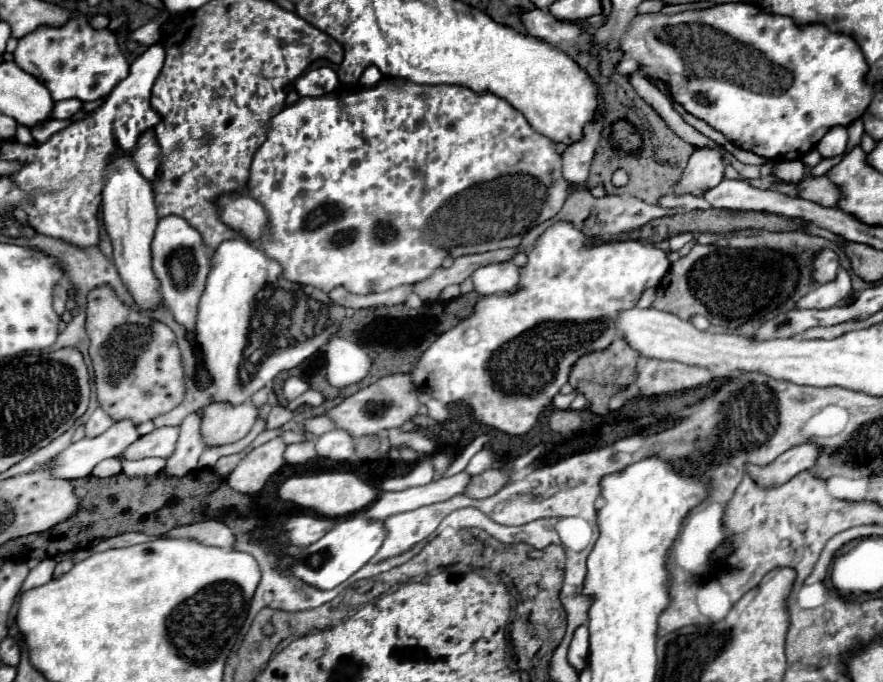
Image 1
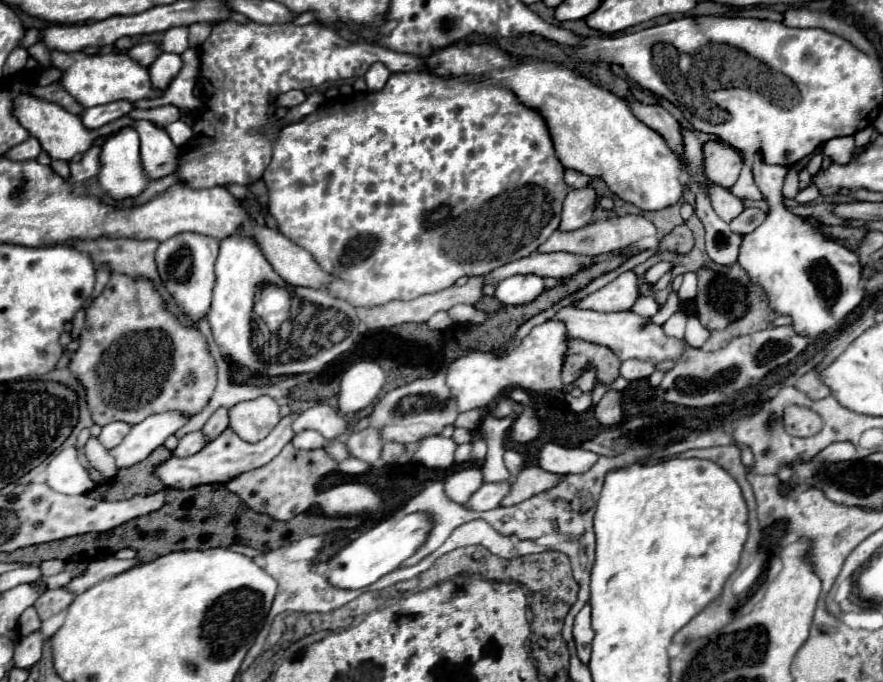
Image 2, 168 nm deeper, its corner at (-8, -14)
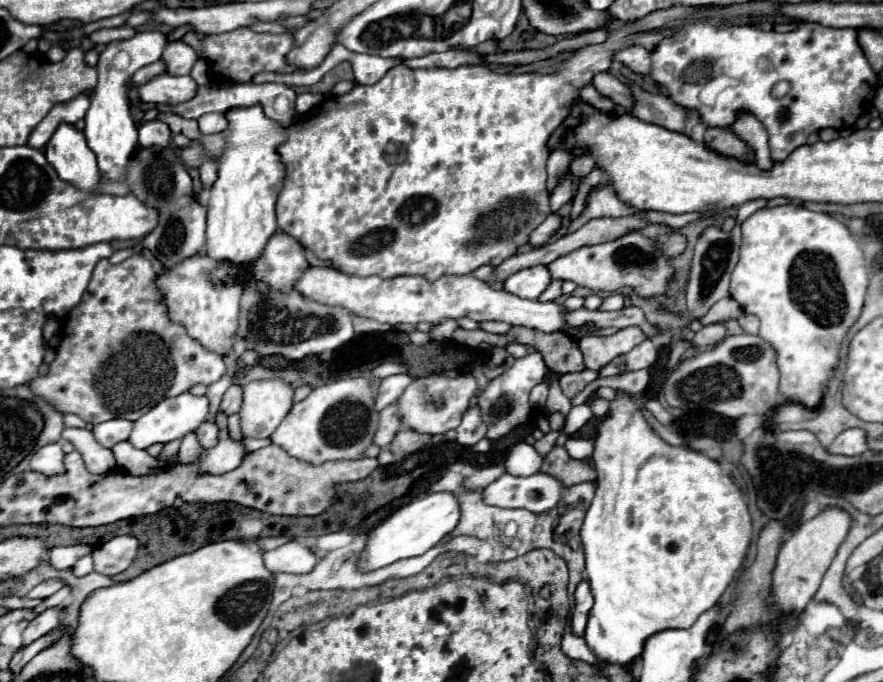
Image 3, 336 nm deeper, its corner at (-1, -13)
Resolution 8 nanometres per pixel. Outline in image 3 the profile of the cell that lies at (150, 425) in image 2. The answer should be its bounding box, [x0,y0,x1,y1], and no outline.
[129,392,209,448]

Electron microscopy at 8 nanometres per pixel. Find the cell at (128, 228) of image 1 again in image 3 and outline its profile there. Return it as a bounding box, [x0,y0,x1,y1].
[85,30,167,182]

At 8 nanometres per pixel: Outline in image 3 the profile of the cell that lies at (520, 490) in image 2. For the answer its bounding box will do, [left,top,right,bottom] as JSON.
[539,446,597,486]

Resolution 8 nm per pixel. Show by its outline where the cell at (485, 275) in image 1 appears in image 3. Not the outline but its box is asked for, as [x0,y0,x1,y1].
[503,266,551,300]

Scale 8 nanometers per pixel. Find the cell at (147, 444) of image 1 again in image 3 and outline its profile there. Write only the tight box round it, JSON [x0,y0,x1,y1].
[195,422,217,448]

